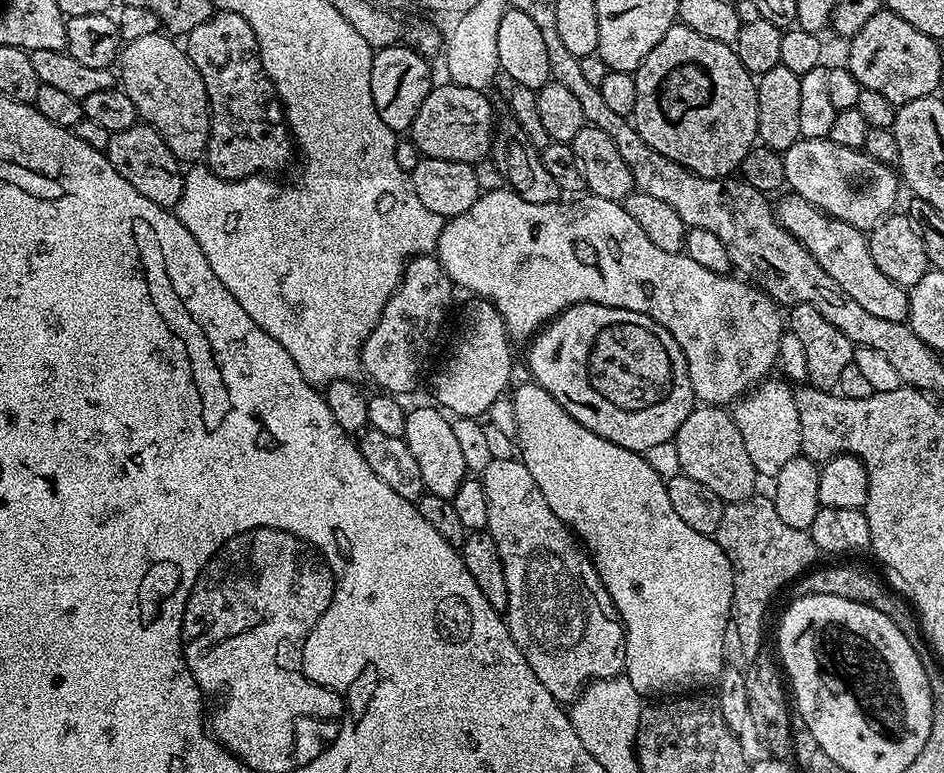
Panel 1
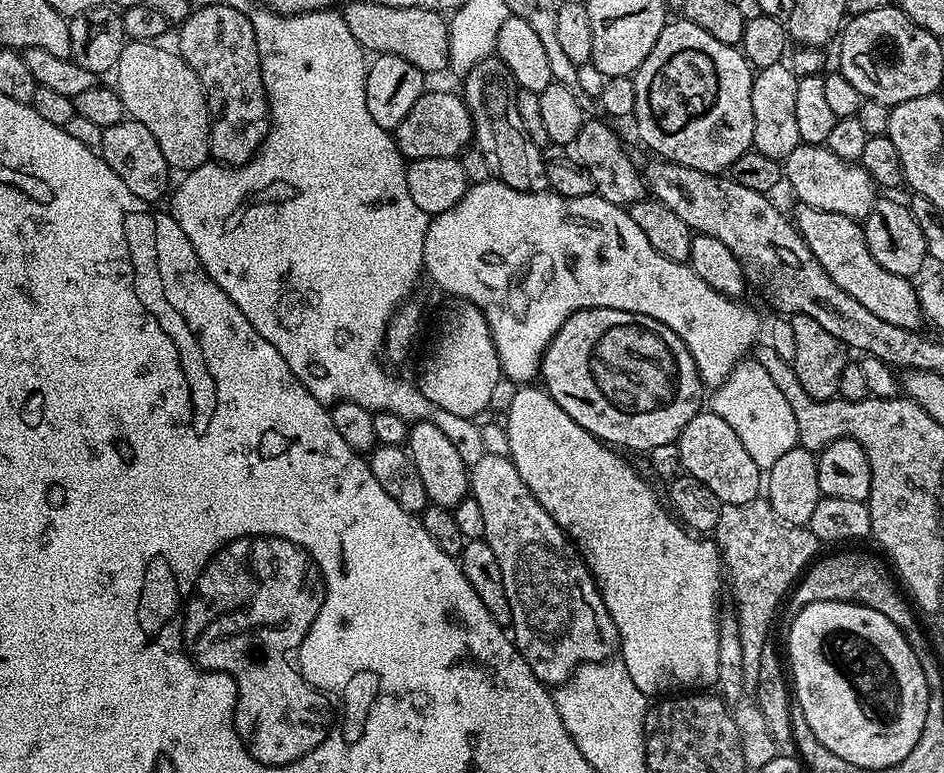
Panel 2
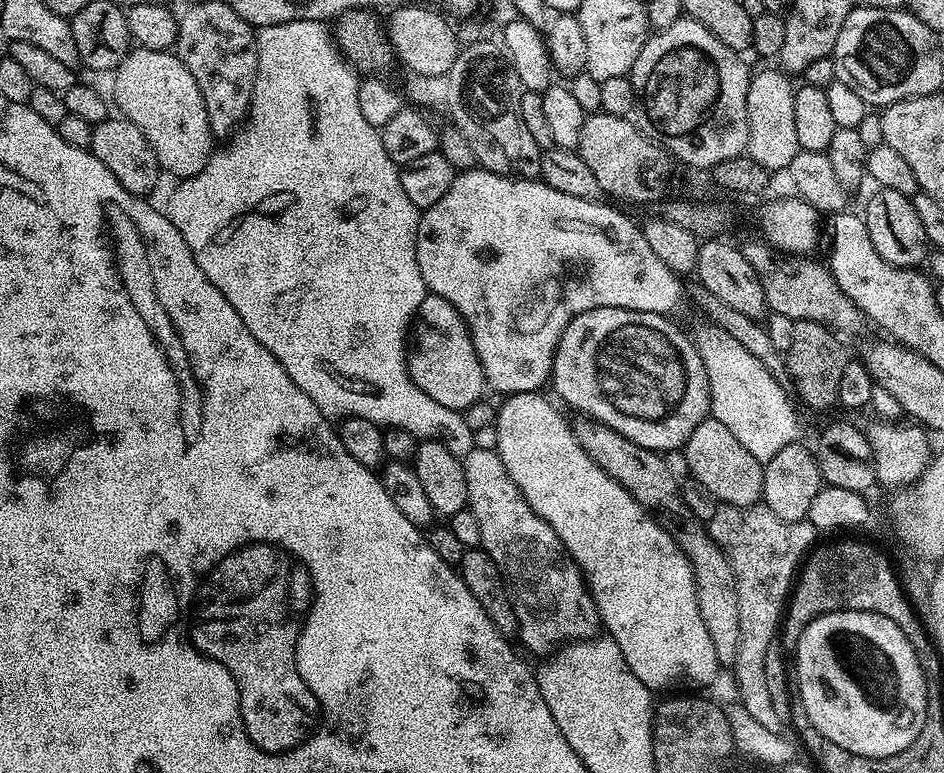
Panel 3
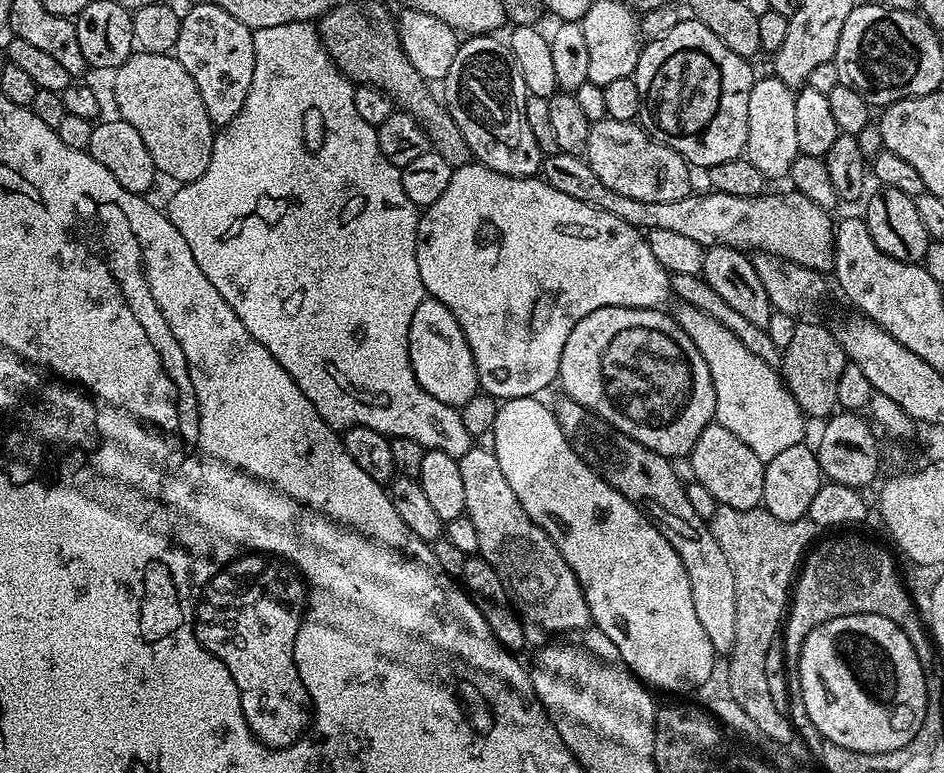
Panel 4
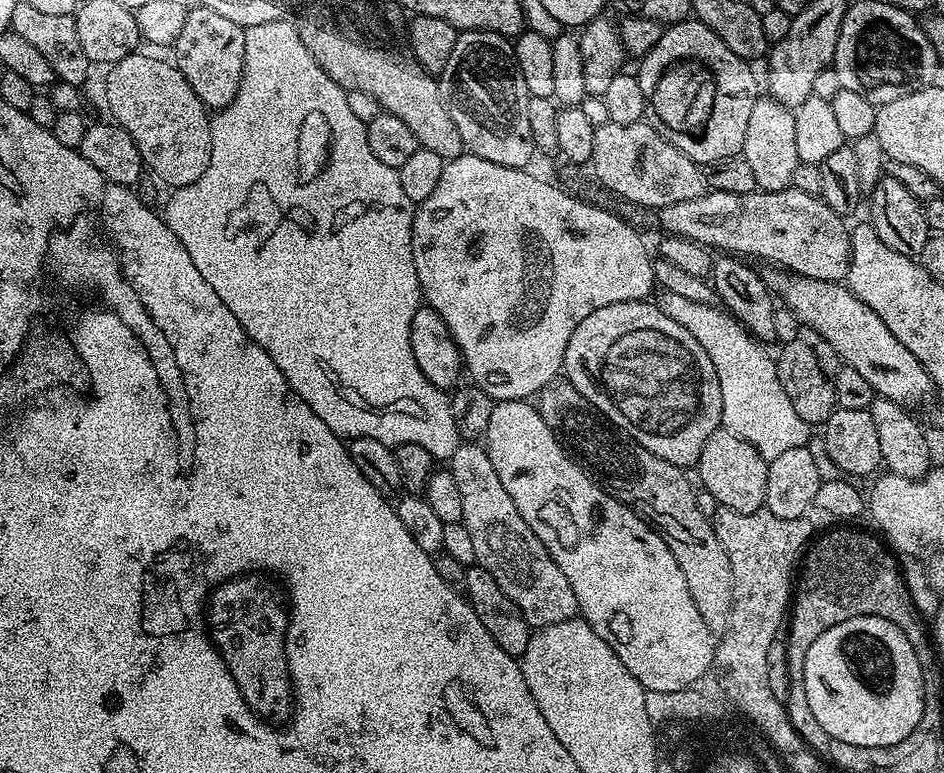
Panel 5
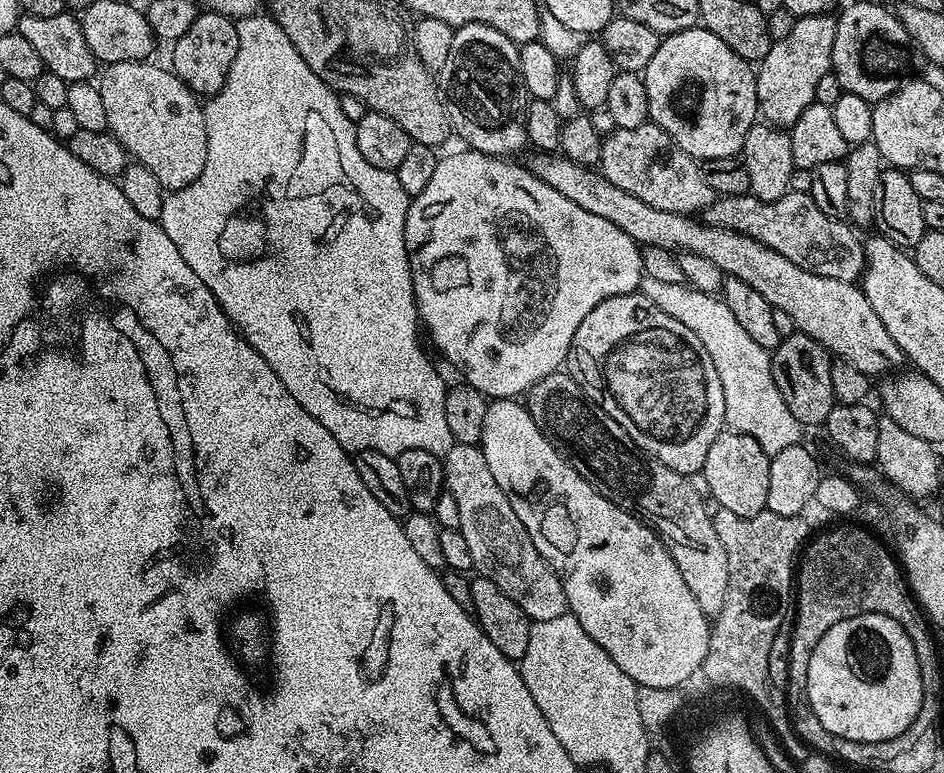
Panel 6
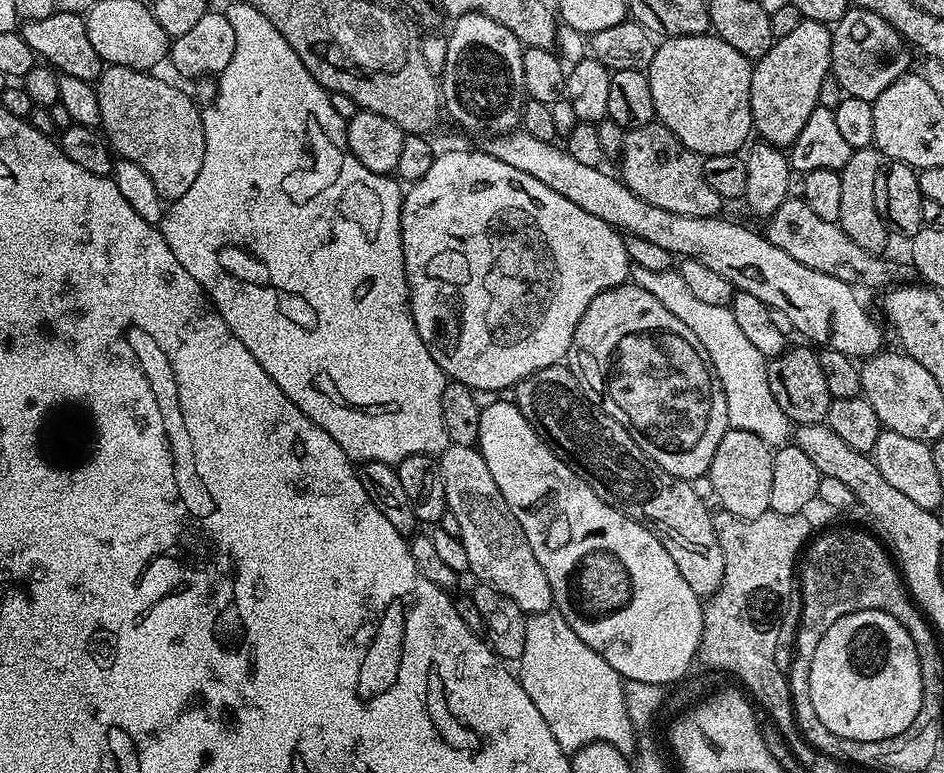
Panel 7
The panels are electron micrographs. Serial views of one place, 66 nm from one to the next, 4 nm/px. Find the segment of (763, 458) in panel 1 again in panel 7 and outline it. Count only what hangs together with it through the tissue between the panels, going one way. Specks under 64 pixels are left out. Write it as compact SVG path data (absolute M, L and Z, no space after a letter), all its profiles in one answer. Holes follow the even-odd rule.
M633 263L630 268L631 283L637 284L642 290L647 290L678 318L678 322L694 333L694 338L702 342L714 370L718 374L718 382L726 394L726 410L729 425L738 430L750 430L750 434L758 434L762 442L775 450L789 443L793 435L793 425L782 414L782 406L774 399L768 381L768 360L758 354L758 350L746 339L746 334L738 326L731 307L727 304L714 306L714 302L702 302L686 286L686 281L680 277L679 271L646 270L645 267Z

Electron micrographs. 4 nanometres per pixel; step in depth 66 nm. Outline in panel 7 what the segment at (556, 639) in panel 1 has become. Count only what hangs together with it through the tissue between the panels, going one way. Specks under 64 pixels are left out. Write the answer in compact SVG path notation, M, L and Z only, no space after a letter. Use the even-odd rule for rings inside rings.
M449 443L438 459L448 511L458 518L461 527L460 541L466 546L468 572L476 575L479 583L502 590L526 614L549 611L553 607L550 582L546 582L546 573L538 566L538 558L534 558L534 550L530 550L518 518L506 506L506 498L502 498L502 490L498 490L479 447Z

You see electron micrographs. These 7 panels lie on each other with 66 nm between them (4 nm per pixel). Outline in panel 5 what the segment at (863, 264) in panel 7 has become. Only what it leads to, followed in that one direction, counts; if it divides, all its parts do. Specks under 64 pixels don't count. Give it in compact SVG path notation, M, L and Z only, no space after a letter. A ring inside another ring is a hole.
M797 188L773 192L757 190L750 194L708 190L703 196L674 202L674 206L662 206L657 212L627 202L619 206L619 215L637 230L643 229L643 224L657 220L661 233L690 238L724 254L757 256L760 260L769 260L777 269L798 276L840 282L848 275L852 251L850 228L845 217L830 210L819 196L802 194Z

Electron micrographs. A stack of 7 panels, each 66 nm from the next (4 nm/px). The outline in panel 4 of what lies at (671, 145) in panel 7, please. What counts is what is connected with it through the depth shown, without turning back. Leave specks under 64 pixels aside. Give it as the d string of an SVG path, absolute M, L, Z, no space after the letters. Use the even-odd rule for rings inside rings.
M593 120L590 134L586 138L583 157L588 161L590 170L598 174L602 186L614 190L618 194L626 194L626 198L638 198L638 202L674 202L678 198L686 198L692 191L692 172L687 160L670 146L652 139L639 123L630 120Z

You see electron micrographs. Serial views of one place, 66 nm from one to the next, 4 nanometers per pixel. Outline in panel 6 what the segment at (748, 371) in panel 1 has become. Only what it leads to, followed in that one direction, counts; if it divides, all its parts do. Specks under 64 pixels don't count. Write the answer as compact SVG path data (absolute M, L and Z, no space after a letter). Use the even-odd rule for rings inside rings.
M463 150L453 156L437 159L434 175L422 194L411 197L406 226L404 227L404 241L408 251L408 261L414 282L416 295L416 311L423 331L432 335L432 344L453 364L460 368L466 383L477 389L485 398L520 398L527 393L546 374L554 374L565 367L568 351L572 345L574 334L578 334L578 326L582 326L582 318L598 306L606 298L614 298L622 294L637 291L641 280L644 279L641 245L632 241L630 234L618 230L614 222L606 222L606 218L598 218L598 214L590 214L590 210L582 210L582 206L574 206L558 190L546 186L527 167L519 168L512 164L511 159L499 156L487 156L481 152Z

